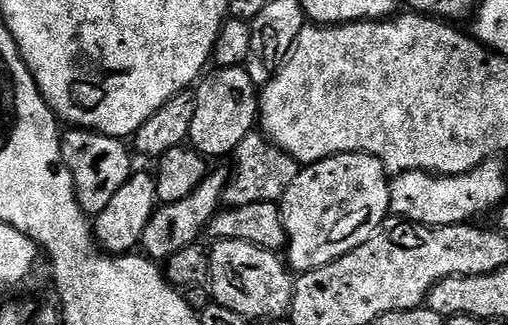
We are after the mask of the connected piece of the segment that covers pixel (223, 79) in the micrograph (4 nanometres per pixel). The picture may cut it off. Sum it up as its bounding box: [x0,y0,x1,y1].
[188,68,260,159]

